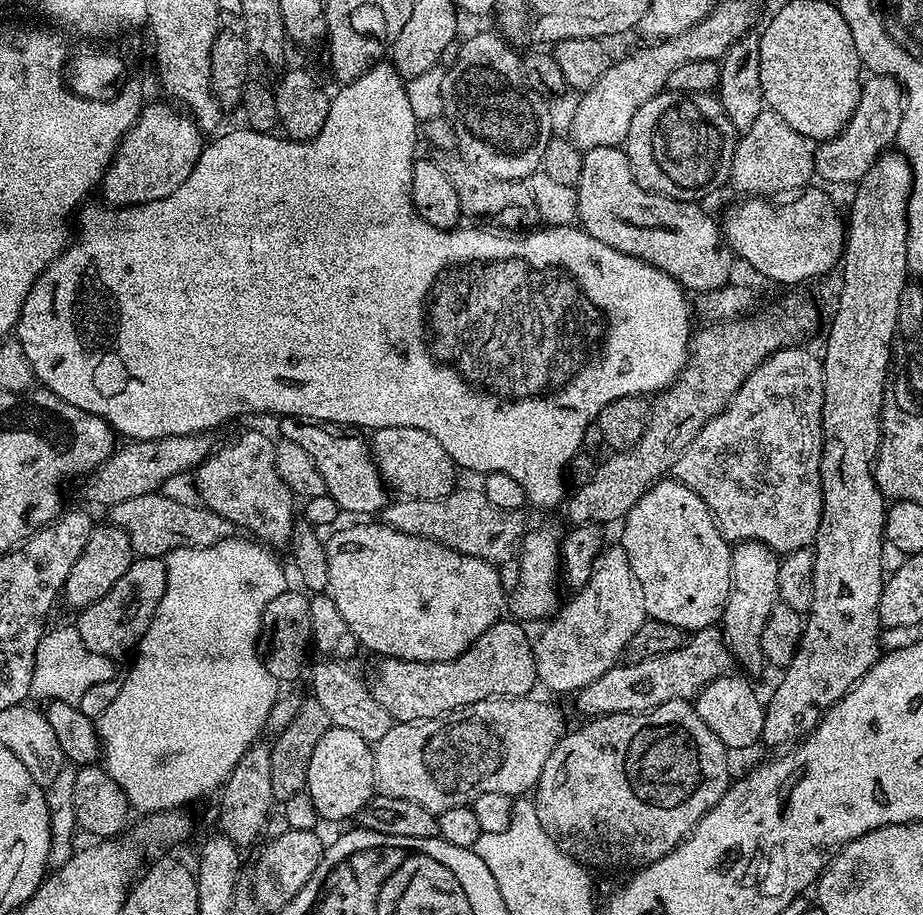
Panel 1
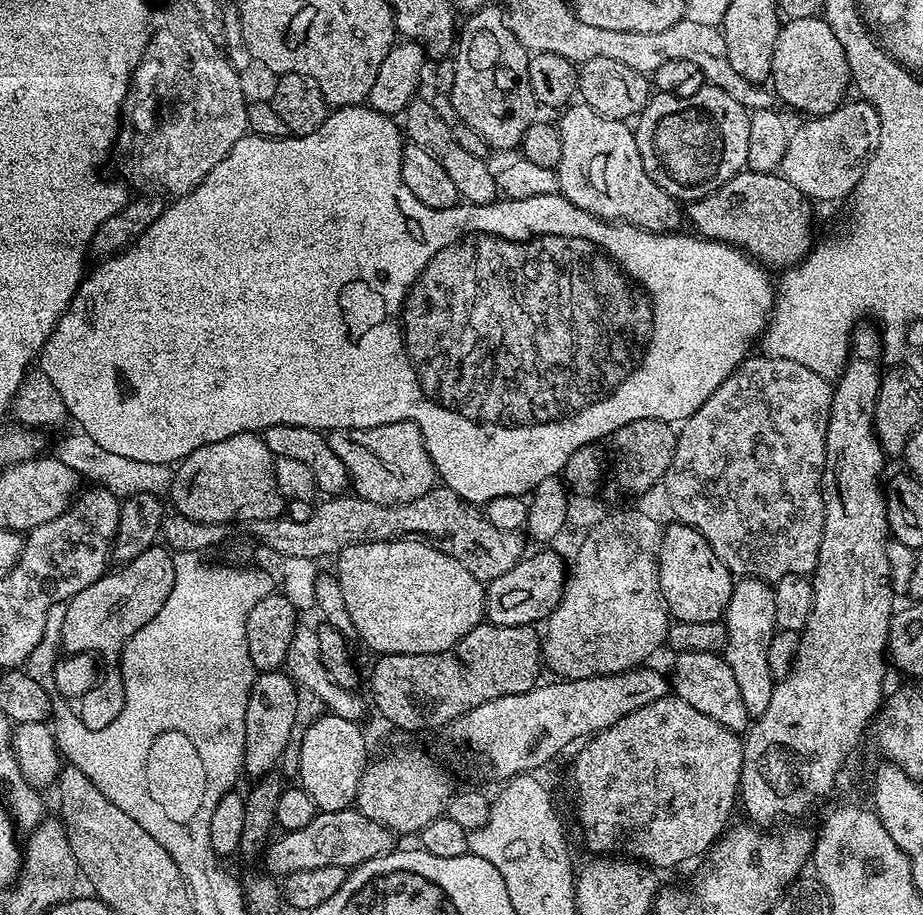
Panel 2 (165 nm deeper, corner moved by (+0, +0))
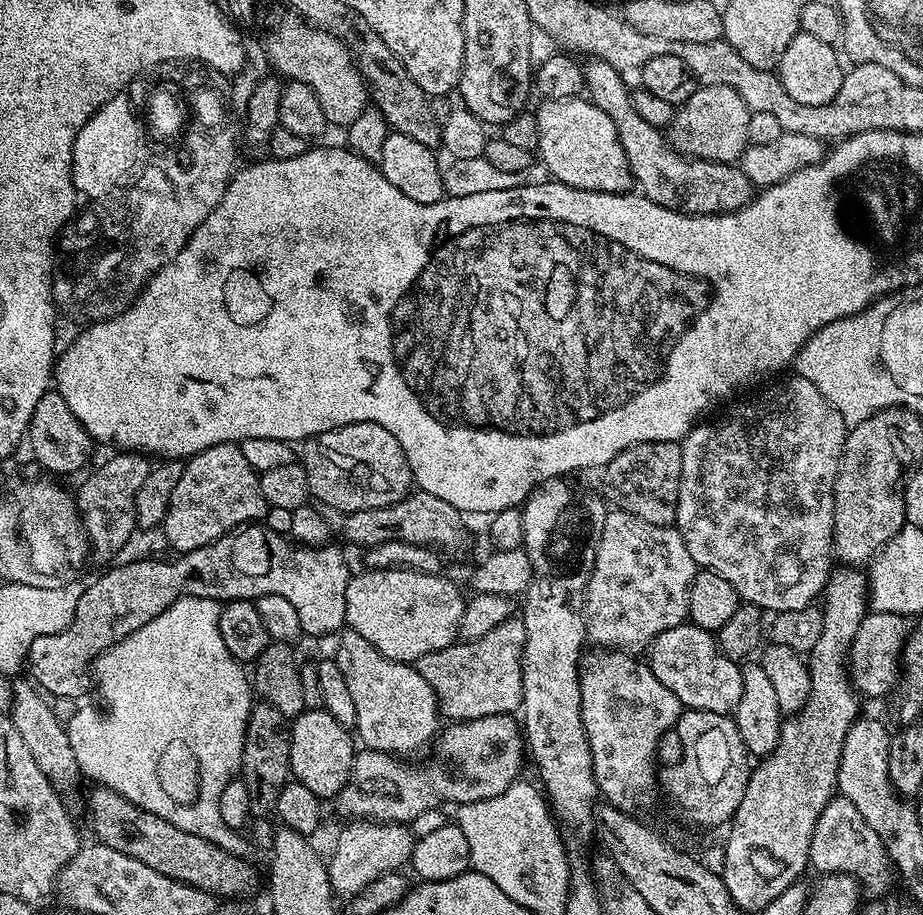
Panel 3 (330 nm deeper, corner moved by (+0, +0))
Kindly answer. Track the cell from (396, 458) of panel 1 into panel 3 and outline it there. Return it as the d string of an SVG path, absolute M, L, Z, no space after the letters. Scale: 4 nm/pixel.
M358 422L335 428L329 432L320 432L303 441L298 448L299 463L306 470L308 491L316 496L328 508L337 508L340 514L370 510L378 506L390 506L394 502L404 500L413 491L414 481L402 446L398 446L398 438L390 434L390 430L374 422Z

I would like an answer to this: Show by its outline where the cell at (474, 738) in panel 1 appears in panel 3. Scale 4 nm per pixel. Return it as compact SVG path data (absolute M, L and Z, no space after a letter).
M353 819L340 832L336 840L336 849L332 852L332 860L327 861L328 877L332 883L332 891L337 897L351 898L361 892L370 882L388 872L400 872L412 859L414 837L411 827L393 822L377 822L374 820Z

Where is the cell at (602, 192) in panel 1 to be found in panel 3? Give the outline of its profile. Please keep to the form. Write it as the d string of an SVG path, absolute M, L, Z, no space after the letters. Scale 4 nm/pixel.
M587 98L545 100L534 108L538 122L538 160L548 167L553 181L591 192L628 192L633 187L632 172L622 150L614 122Z

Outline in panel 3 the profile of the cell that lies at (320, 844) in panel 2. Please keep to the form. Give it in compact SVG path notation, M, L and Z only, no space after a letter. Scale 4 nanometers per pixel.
M99 786L93 789L88 796L88 824L96 835L93 837L110 846L110 850L130 854L130 858L138 858L138 862L150 866L150 870L158 870L158 874L166 874L166 878L186 882L217 898L248 896L259 884L261 887L261 877L260 880L256 877L256 868L250 861L231 856L214 841L207 840L204 837L207 835L166 822L166 818L134 806L134 802L114 790Z

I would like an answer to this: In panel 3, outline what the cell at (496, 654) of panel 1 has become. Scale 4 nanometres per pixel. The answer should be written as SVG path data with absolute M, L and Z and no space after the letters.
M513 618L503 620L501 624L494 626L490 634L482 634L480 640L466 640L446 646L442 650L434 650L434 654L426 654L415 661L414 667L422 674L422 678L426 678L426 682L430 682L430 690L434 690L441 717L459 722L487 716L506 716L519 713L522 708L522 662L525 646L524 621Z

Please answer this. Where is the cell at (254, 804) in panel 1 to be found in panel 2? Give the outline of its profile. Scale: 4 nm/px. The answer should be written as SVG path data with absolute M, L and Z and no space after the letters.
M287 671L261 672L246 702L246 746L244 747L243 775L263 778L279 765L280 755L292 737L297 685Z

